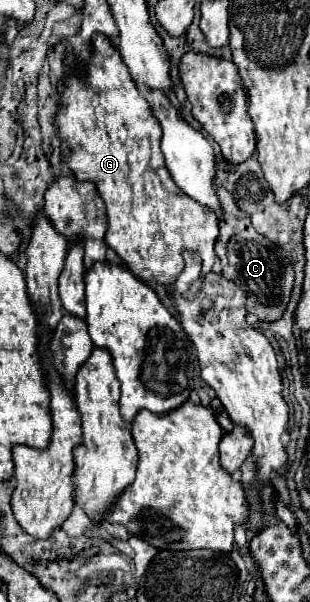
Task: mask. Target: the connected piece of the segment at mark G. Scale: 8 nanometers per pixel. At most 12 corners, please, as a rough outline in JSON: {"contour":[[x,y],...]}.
{"contour":[[93,37],[57,133],[105,203],[107,245],[169,293],[219,219],[165,173],[161,127]]}

